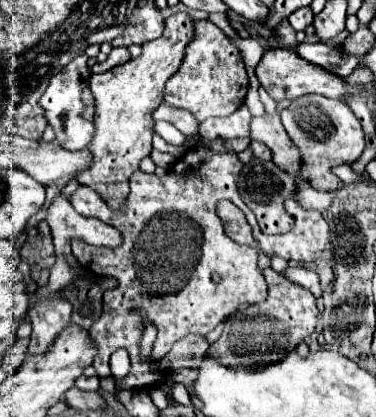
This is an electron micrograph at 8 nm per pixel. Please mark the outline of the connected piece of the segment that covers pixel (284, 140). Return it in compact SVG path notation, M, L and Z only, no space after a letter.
M278 112L264 114L260 118L252 118L250 134L252 134L252 140L264 142L272 150L276 166L280 166L286 172L300 174L300 164L302 164L300 150L288 138Z

